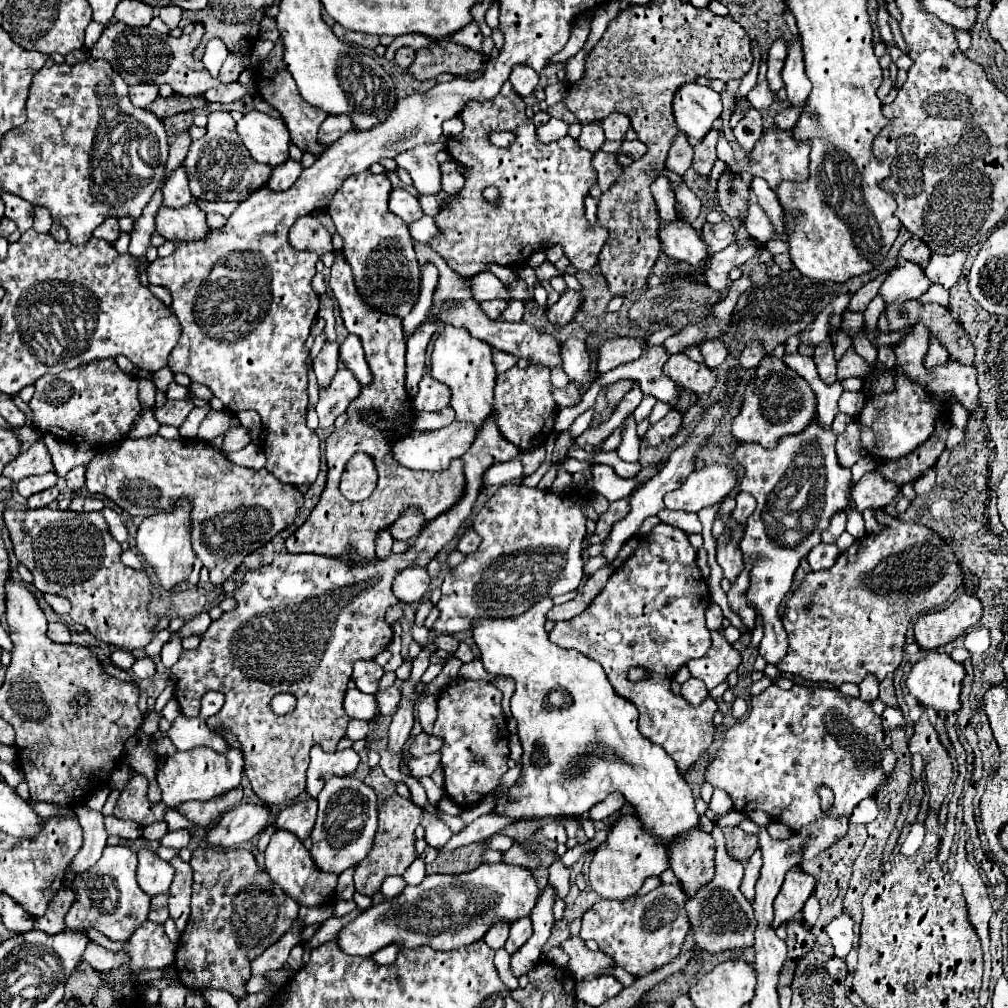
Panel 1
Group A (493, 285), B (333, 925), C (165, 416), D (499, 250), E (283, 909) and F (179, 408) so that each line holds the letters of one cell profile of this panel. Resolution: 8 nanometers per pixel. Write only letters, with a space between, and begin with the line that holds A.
A
B
C F
D
E

